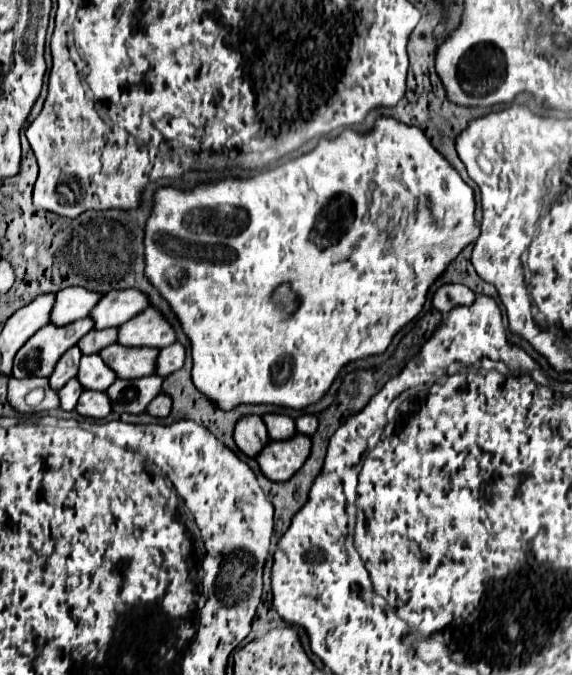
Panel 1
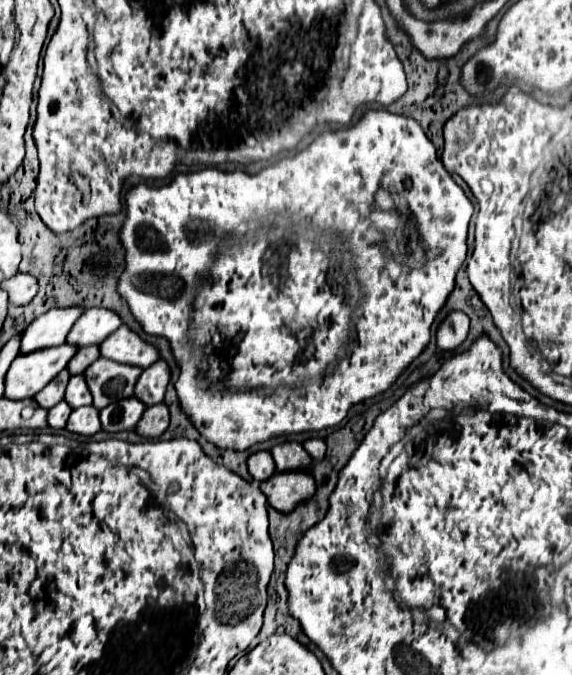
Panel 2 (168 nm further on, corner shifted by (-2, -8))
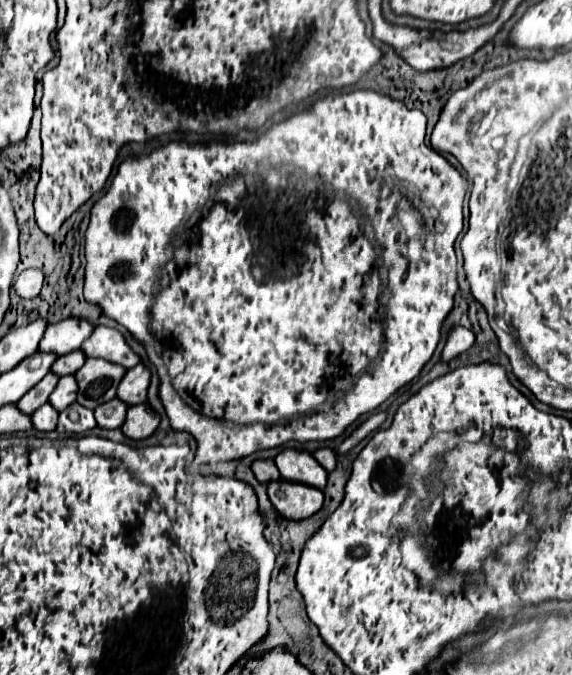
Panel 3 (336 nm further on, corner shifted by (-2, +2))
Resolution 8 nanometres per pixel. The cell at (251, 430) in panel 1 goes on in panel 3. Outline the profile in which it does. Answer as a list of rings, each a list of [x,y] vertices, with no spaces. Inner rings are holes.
[[[271,458],[255,460],[255,462],[251,464],[251,470],[255,472],[255,478],[257,478],[261,484],[265,484],[265,482],[269,482],[269,480],[279,480],[279,478],[281,478],[281,474],[279,474],[279,470],[277,470],[277,466],[275,466],[275,462],[273,462]]]

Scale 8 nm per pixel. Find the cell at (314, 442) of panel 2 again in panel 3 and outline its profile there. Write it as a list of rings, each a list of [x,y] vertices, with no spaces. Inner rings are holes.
[[[319,448],[313,452],[313,458],[327,470],[331,472],[335,468],[335,452],[331,448]]]

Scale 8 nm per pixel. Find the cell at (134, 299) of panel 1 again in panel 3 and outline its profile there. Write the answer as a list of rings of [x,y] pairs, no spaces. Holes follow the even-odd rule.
[[[65,318],[61,322],[49,324],[45,336],[39,344],[41,352],[55,352],[57,356],[65,356],[75,348],[81,348],[83,340],[91,336],[95,326],[89,320],[79,318]]]

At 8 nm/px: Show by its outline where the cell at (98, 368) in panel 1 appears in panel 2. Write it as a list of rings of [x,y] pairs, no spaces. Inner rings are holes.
[[[71,376],[67,390],[65,390],[65,398],[63,398],[71,408],[79,408],[79,406],[87,406],[91,404],[91,392],[87,390],[87,384],[83,382],[83,376]]]

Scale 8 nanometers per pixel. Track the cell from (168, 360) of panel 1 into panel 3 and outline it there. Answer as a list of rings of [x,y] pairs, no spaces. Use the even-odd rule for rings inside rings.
[[[137,364],[135,368],[127,370],[123,382],[119,384],[117,398],[121,398],[129,406],[139,404],[139,402],[147,402],[149,384],[151,384],[149,368],[145,364]]]

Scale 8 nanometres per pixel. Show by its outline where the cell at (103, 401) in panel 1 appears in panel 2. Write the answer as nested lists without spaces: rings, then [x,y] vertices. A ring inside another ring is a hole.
[[[81,406],[79,410],[73,410],[65,428],[73,434],[79,434],[79,436],[97,434],[101,430],[99,410],[95,410],[93,406]]]

